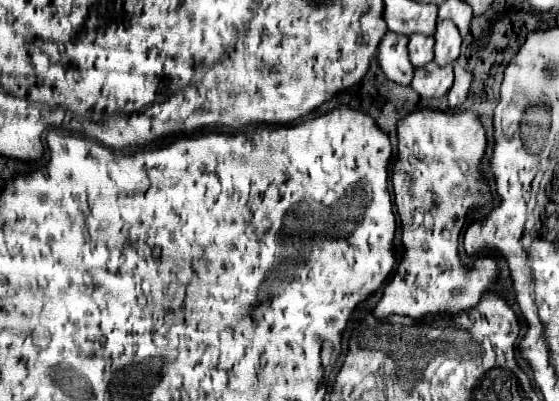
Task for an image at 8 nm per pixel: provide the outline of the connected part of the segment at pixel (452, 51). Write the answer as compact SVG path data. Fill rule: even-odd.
M439 20L433 38L435 38L435 62L439 66L453 64L461 48L461 36L455 24L451 24L451 20Z

